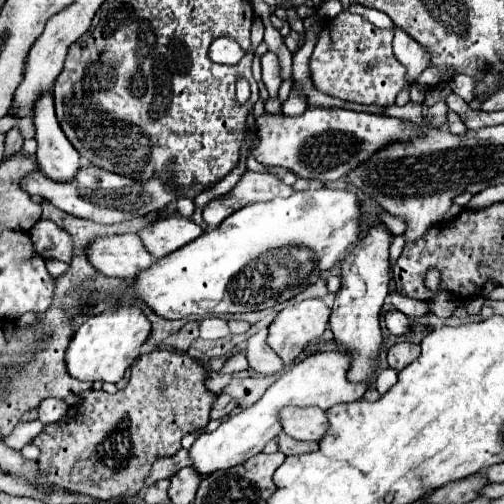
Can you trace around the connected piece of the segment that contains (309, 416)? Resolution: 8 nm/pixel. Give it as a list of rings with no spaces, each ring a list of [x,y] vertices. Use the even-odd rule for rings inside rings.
[[[319,407],[307,409],[283,409],[283,431],[299,441],[321,441],[329,429],[327,413]]]

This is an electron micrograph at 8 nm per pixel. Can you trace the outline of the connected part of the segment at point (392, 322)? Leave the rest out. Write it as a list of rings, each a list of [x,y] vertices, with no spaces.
[[[389,309],[389,311],[387,311],[385,323],[387,323],[387,329],[389,329],[393,335],[403,335],[403,333],[409,333],[409,331],[411,331],[411,321],[409,321],[409,317],[403,315],[403,313],[397,311],[397,309]]]

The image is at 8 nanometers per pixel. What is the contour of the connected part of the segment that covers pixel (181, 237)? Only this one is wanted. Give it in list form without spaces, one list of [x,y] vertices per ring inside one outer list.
[[[185,217],[159,219],[139,231],[143,245],[147,245],[149,253],[157,259],[167,257],[169,253],[195,241],[203,233],[205,233],[203,227],[199,227],[193,219],[185,219]]]

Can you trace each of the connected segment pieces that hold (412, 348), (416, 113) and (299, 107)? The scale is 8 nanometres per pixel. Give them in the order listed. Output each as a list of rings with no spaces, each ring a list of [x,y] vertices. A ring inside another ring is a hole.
[[[397,343],[389,349],[387,353],[387,361],[389,361],[389,367],[393,367],[395,371],[401,371],[405,369],[415,357],[419,355],[419,345],[415,343]]]
[[[407,103],[403,107],[399,105],[391,105],[383,111],[383,115],[391,115],[391,117],[403,117],[407,121],[423,121],[423,109],[417,103]]]
[[[295,85],[295,93],[289,95],[289,99],[283,105],[283,115],[287,117],[297,117],[301,115],[307,108],[305,103],[305,93],[299,89],[299,85]]]

